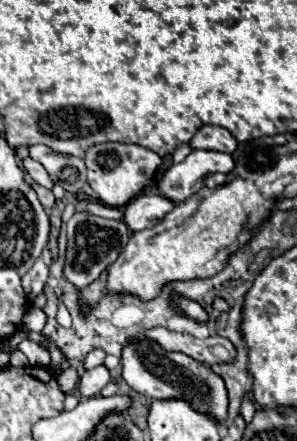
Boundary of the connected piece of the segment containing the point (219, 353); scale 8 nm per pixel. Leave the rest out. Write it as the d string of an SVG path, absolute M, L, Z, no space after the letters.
M152 328L152 330L140 332L136 338L152 338L164 350L184 352L186 356L190 356L206 366L226 364L226 362L232 362L236 358L236 346L220 336L210 336L210 338L200 340L200 338L190 336L190 334L170 332L168 328Z

